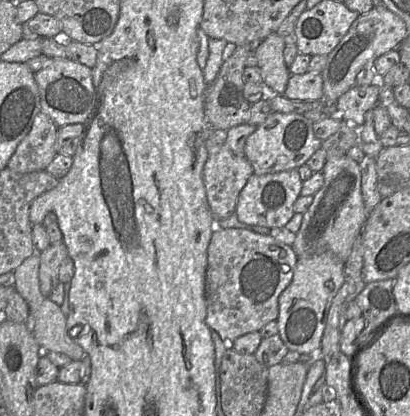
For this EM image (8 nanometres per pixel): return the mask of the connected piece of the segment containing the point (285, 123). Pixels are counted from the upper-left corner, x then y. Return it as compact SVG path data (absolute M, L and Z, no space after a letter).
M271 113L256 127L245 143L245 157L257 175L297 169L322 147L313 130L313 122L297 113Z

